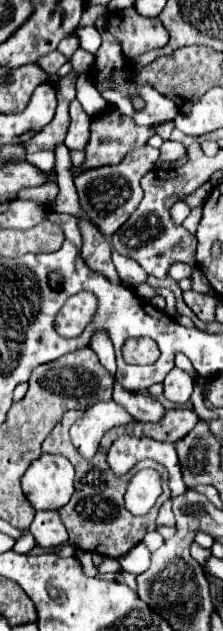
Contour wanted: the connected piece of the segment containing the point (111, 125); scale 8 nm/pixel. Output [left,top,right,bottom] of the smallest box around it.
[72,106,154,176]

